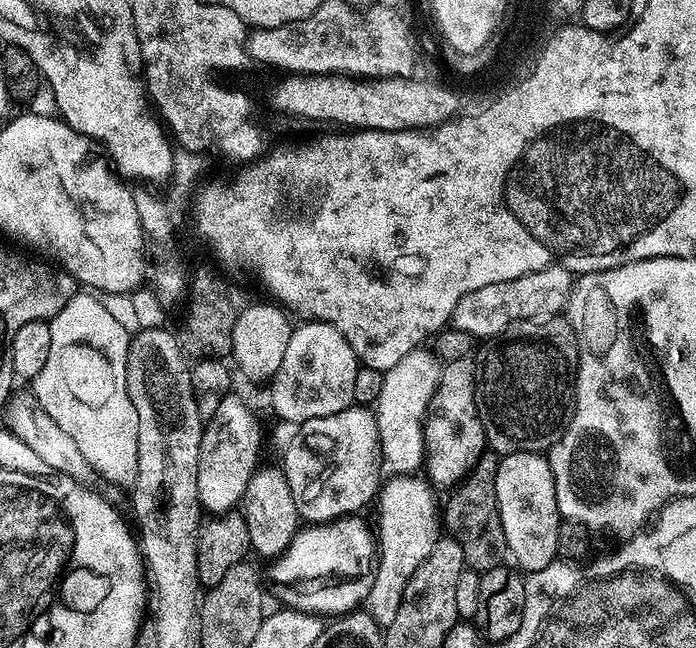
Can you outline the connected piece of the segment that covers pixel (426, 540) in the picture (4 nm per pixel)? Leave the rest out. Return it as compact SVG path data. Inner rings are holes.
M398 474L388 479L383 483L381 490L378 494L378 505L380 504L380 532L378 528L378 563L376 567L375 578L372 580L371 589L367 592L367 598L364 603L364 610L370 614L372 618L374 618L376 625L381 629L386 630L391 622L394 622L394 617L398 612L398 606L401 605L402 594L404 593L406 582L410 580L413 576L414 571L422 564L423 561L426 560L428 554L430 554L431 550L434 548L434 542L436 542L441 534L442 534L442 524L440 521L440 516L438 513L438 504L436 508L436 502L434 500L434 496L432 494L433 489L423 480L416 479L418 477L410 475L410 474Z

